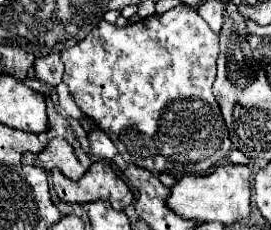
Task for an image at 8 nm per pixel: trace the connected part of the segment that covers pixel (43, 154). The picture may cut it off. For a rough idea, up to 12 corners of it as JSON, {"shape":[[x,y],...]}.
{"shape":[[51,138],[39,154],[23,162],[45,170],[59,168],[71,180],[85,174],[73,148]]}

